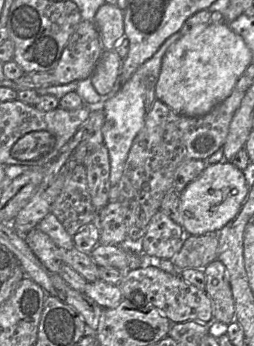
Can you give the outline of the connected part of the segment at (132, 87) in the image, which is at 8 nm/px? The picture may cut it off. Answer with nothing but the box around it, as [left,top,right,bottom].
[101,29,181,186]

